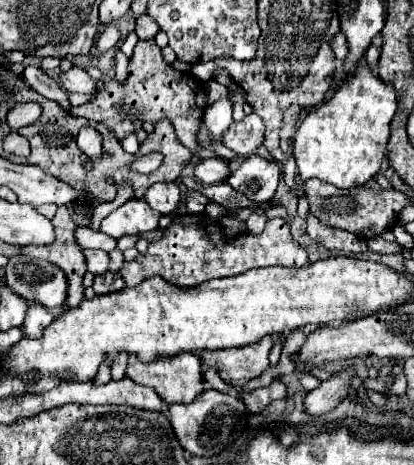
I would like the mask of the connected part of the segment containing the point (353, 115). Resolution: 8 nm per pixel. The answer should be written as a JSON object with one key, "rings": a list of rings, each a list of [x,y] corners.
{"rings":[[[366,60],[358,64],[358,74],[330,102],[310,110],[300,122],[294,136],[294,158],[302,180],[318,178],[336,188],[354,188],[376,176],[386,156],[390,138],[390,120],[396,112],[394,86],[386,86],[376,78]]]}

